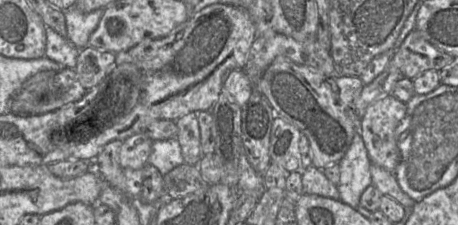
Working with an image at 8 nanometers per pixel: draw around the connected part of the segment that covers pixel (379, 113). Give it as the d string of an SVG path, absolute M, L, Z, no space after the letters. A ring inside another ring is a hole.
M386 95L369 105L361 119L359 135L371 162L393 174L400 162L396 128L406 110L406 103Z

